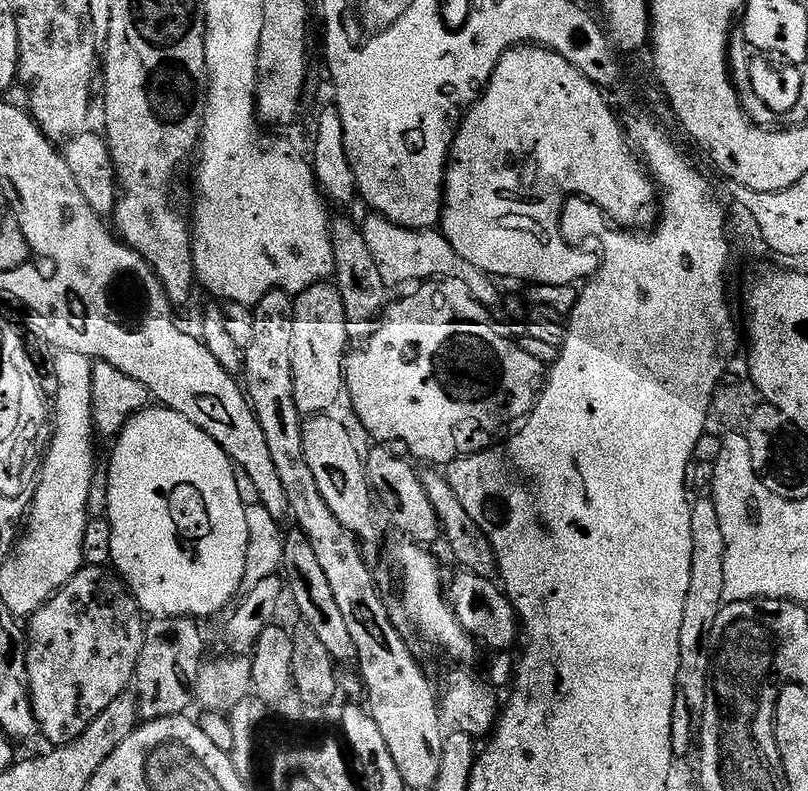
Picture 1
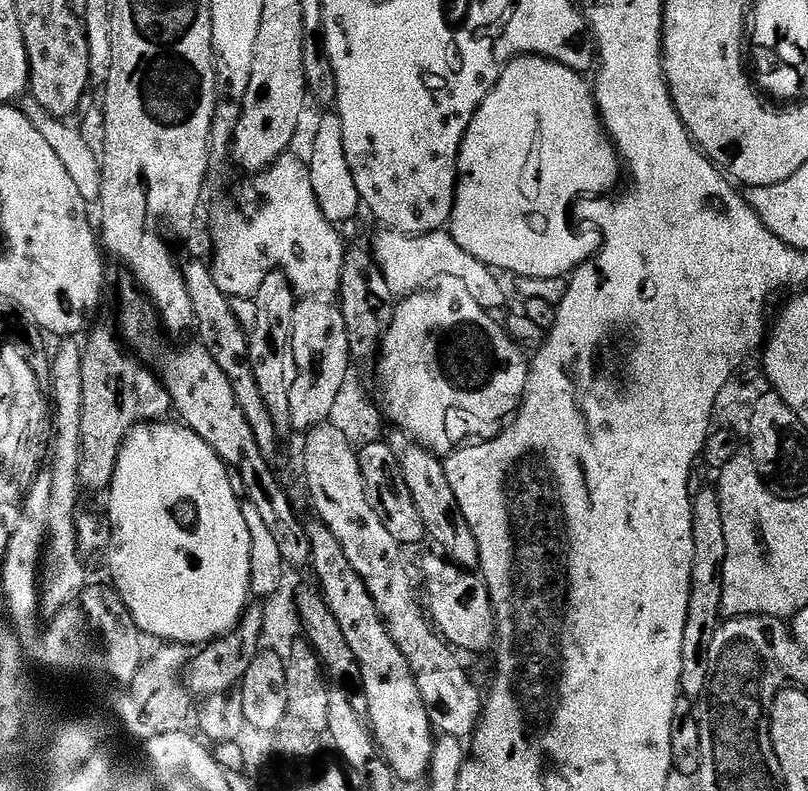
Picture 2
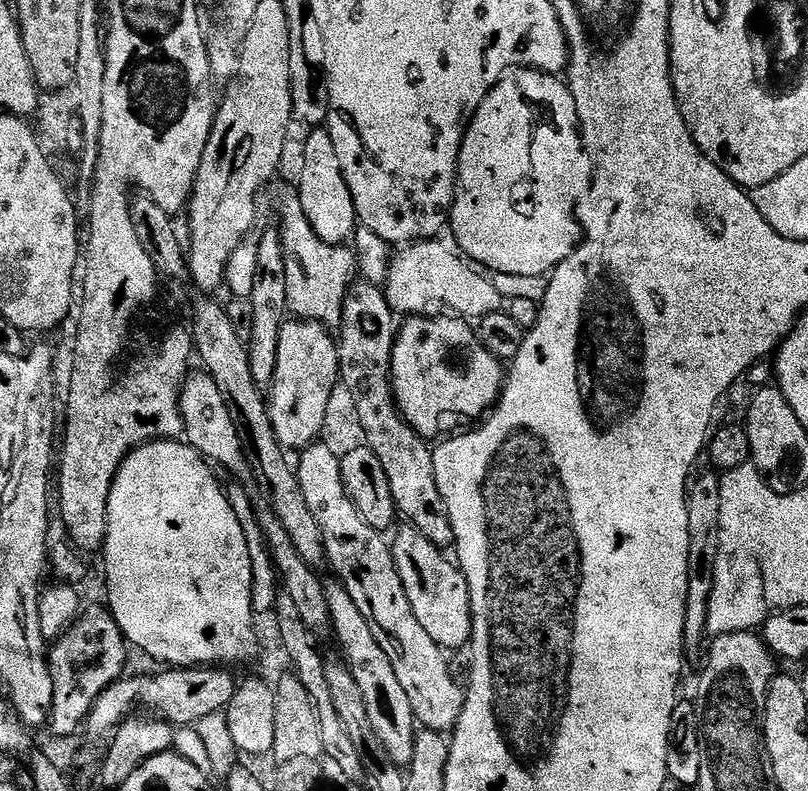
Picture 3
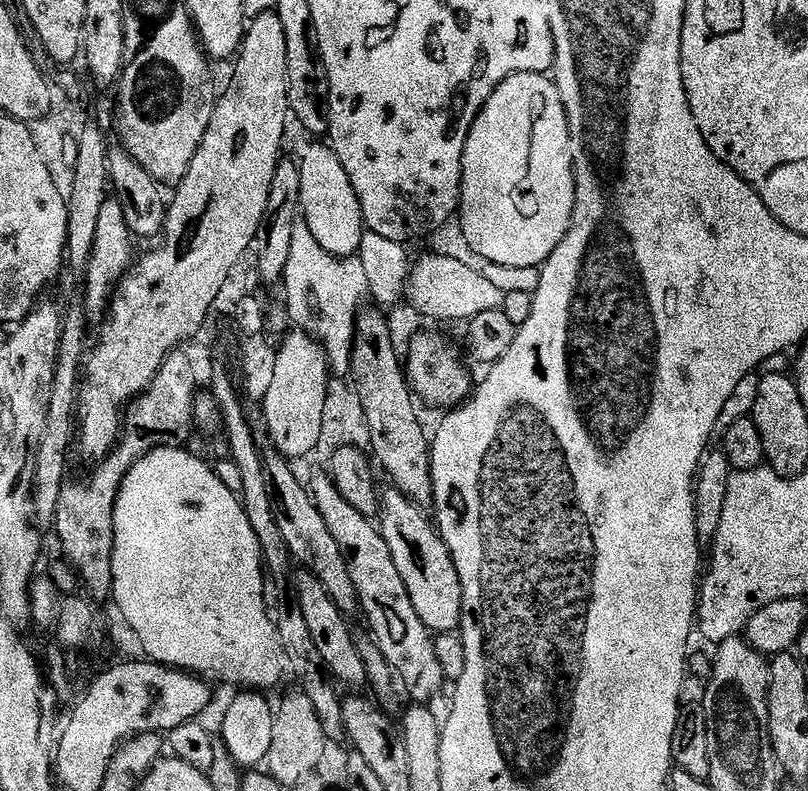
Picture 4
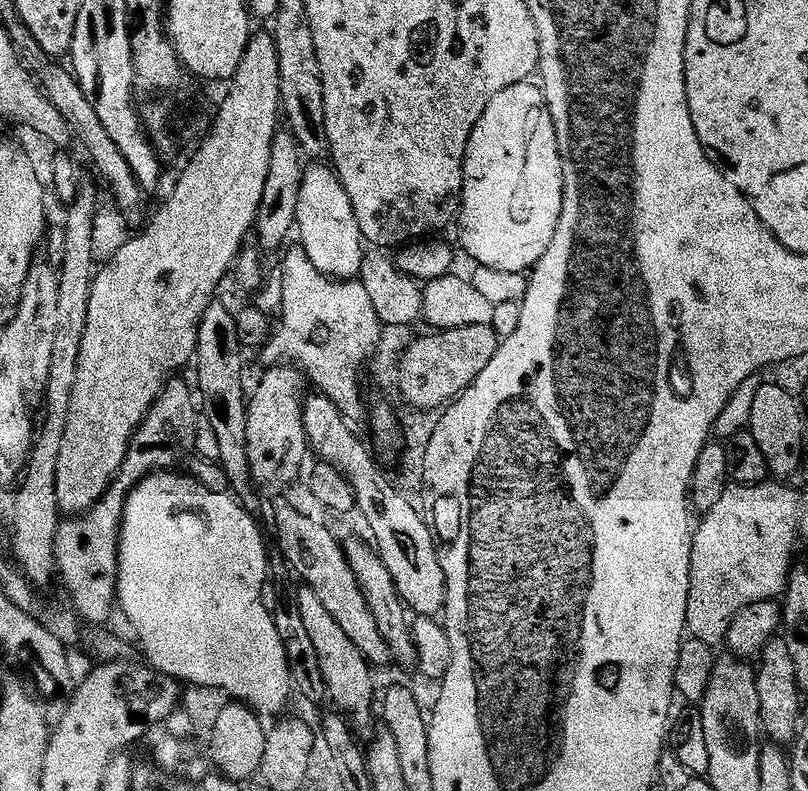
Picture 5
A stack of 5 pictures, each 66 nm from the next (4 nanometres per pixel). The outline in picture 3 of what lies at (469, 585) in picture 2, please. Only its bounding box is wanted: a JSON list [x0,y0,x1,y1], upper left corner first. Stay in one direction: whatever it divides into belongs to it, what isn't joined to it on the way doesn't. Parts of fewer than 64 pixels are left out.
[391,526,472,650]

